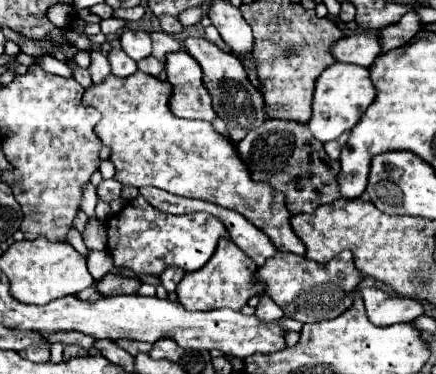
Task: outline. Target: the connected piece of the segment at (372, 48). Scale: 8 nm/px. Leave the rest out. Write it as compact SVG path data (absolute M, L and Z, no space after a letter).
M353 34L335 42L331 52L337 62L351 62L369 68L383 50L377 34Z

